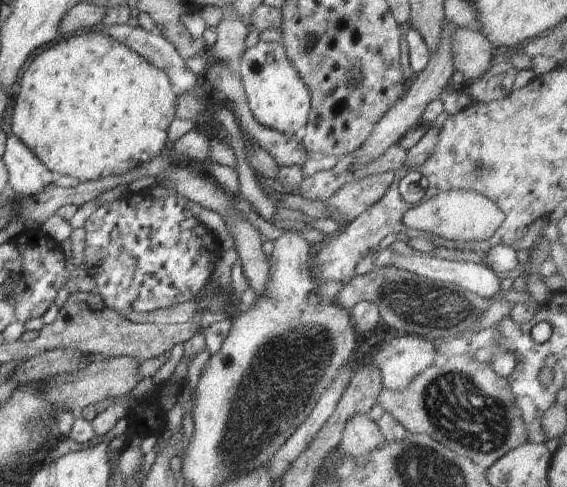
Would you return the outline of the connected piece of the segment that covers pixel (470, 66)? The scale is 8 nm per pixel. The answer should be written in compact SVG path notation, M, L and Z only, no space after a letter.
M469 28L454 29L452 37L454 69L463 73L466 84L478 80L493 65L494 56L497 56L497 52L481 32Z

